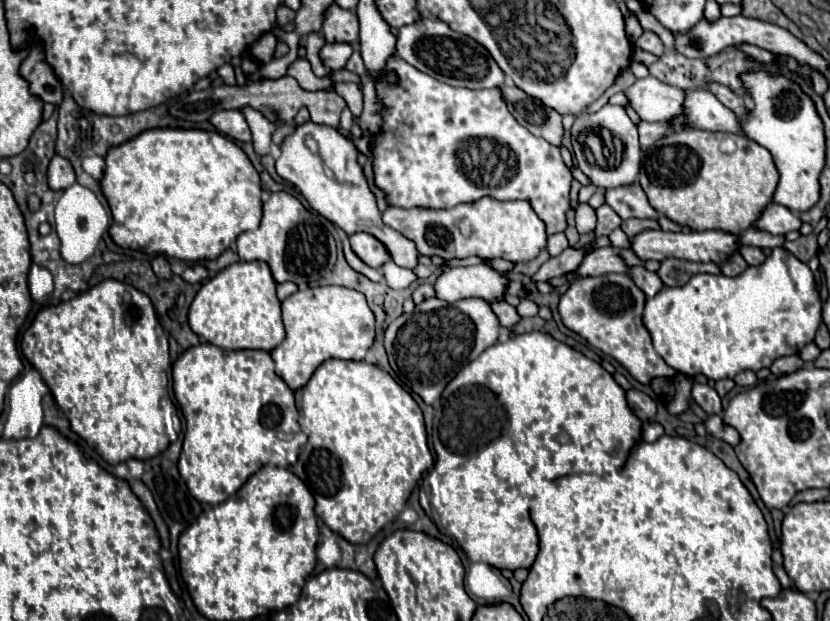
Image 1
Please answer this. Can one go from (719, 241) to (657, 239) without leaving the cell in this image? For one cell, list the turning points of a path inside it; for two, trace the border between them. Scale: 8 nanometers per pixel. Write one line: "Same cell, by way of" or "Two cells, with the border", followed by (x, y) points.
Same cell, by way of (671, 236)

